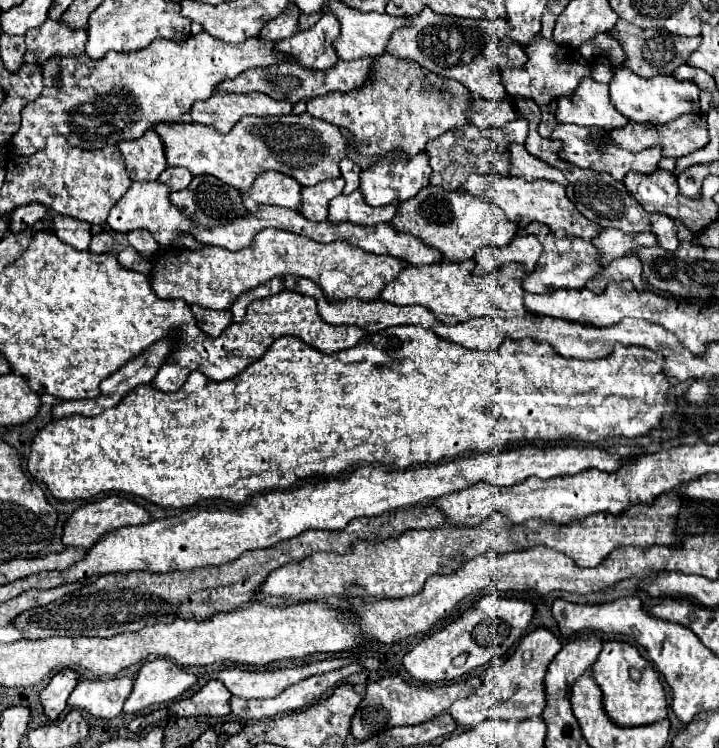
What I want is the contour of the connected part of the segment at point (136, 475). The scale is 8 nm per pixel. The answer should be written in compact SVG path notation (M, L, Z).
M391 326L387 330L381 330L379 334L369 334L359 346L353 346L349 350L337 352L337 354L323 354L313 346L303 344L297 336L281 336L269 350L267 354L253 362L245 372L241 372L235 378L215 382L209 380L201 372L191 372L187 376L187 382L173 394L163 394L151 388L149 384L137 386L131 390L117 406L107 408L99 416L67 416L61 420L49 422L35 438L33 438L33 448L31 456L27 462L27 468L33 478L41 480L47 484L51 494L59 500L89 500L99 494L107 492L129 492L135 496L141 496L161 508L185 508L193 506L199 500L229 500L229 502L245 502L249 496L259 494L259 492L271 492L271 490L285 490L297 480L305 480L311 476L339 476L345 470L357 466L357 464L371 464L375 466L399 466L409 468L415 462L425 464L425 462L439 462L441 458L453 458L461 456L467 452L487 452L495 448L505 448L513 446L519 442L557 442L565 438L579 438L585 442L595 442L607 436L625 436L625 438L637 438L637 436L647 436L651 430L661 430L661 418L663 418L663 408L667 404L667 392L669 392L669 378L663 372L663 354L647 350L643 346L621 346L615 344L613 352L601 360L573 360L573 358L563 358L551 346L533 342L533 340L511 340L507 338L499 350L469 350L463 348L455 342L443 340L437 336L433 330L427 330L423 326Z

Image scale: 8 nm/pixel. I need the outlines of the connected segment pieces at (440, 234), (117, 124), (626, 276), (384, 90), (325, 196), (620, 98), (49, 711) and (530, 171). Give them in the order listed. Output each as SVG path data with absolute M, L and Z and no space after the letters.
M427 186L419 190L415 198L409 198L399 204L395 218L391 220L399 232L409 232L421 238L425 244L441 250L445 260L461 262L473 258L477 248L483 246L507 246L519 230L519 224L505 218L503 212L497 208L493 210L491 202L483 196L475 196L471 192L461 190L443 190L441 186Z
M207 32L189 36L185 42L167 42L167 40L155 40L147 50L139 52L111 52L105 58L93 60L89 56L75 56L75 58L59 58L59 68L63 74L63 90L55 90L51 86L51 74L59 70L55 62L45 60L43 62L43 76L45 76L45 88L43 94L31 102L31 106L23 108L21 114L21 128L11 138L7 148L15 154L31 156L39 150L43 150L45 140L51 134L63 134L71 146L79 148L103 148L109 144L117 144L119 140L135 140L143 136L147 130L151 130L155 124L175 124L181 120L183 114L187 114L193 106L193 102L207 100L213 96L215 86L223 78L235 78L247 68L261 68L271 66L279 62L291 62L287 54L281 54L275 50L275 42L267 42L259 36L249 38L241 44L227 44Z
M629 254L629 256L623 256L615 262L611 262L609 266L605 266L601 270L599 276L595 276L591 282L587 282L585 288L599 294L605 290L605 286L609 282L621 282L621 280L631 280L639 292L643 292L647 288L645 280L643 280L643 266L641 266L641 260L637 254Z
M381 54L373 58L369 82L351 92L323 94L307 100L307 112L349 130L355 136L361 154L383 156L389 150L403 148L413 156L425 148L431 138L471 124L467 118L471 92L457 80L443 78L417 62Z
M343 178L337 180L327 180L327 182L319 182L319 186L307 186L303 188L301 196L303 196L303 206L301 206L301 214L309 220L321 222L327 220L329 214L329 202L339 196L345 188Z
M621 66L615 68L613 80L611 80L611 102L615 108L625 114L633 122L645 122L645 124L665 124L671 122L683 114L699 112L699 96L701 90L693 82L679 82L669 74L659 74L653 78L641 78L633 70Z
M63 670L63 672L57 672L51 678L51 682L41 690L39 702L49 720L57 720L59 714L65 710L67 698L75 688L75 684L77 684L77 674L73 670Z
M511 144L509 150L511 150L511 170L509 170L511 176L519 176L519 178L523 178L523 180L545 178L545 180L559 182L559 184L567 186L567 180L565 180L565 176L563 176L559 170L555 170L555 168L549 166L549 164L545 164L541 158L529 154L529 152L525 150L525 146Z

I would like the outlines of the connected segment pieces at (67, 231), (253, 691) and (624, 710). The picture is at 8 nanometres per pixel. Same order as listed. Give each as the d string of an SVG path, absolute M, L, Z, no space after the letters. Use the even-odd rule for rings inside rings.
M55 216L55 234L61 242L77 248L77 250L87 250L89 240L91 240L91 226L87 222L67 218L67 216Z
M311 664L295 666L289 670L237 670L227 668L215 674L217 680L225 684L231 696L239 698L273 698L281 694L291 684L297 684L311 676Z
M617 640L605 642L599 658L591 666L591 678L601 688L603 710L613 724L623 728L635 728L635 726L645 726L667 718L667 700L665 700L665 690L659 680L659 674L651 666L651 662L639 654L635 646ZM631 668L641 672L639 680L631 678Z

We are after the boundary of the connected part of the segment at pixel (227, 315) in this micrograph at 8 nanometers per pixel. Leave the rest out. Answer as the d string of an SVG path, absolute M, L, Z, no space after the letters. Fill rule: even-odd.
M191 306L191 310L197 320L197 326L207 336L219 336L233 322L231 310L207 310L201 306Z

